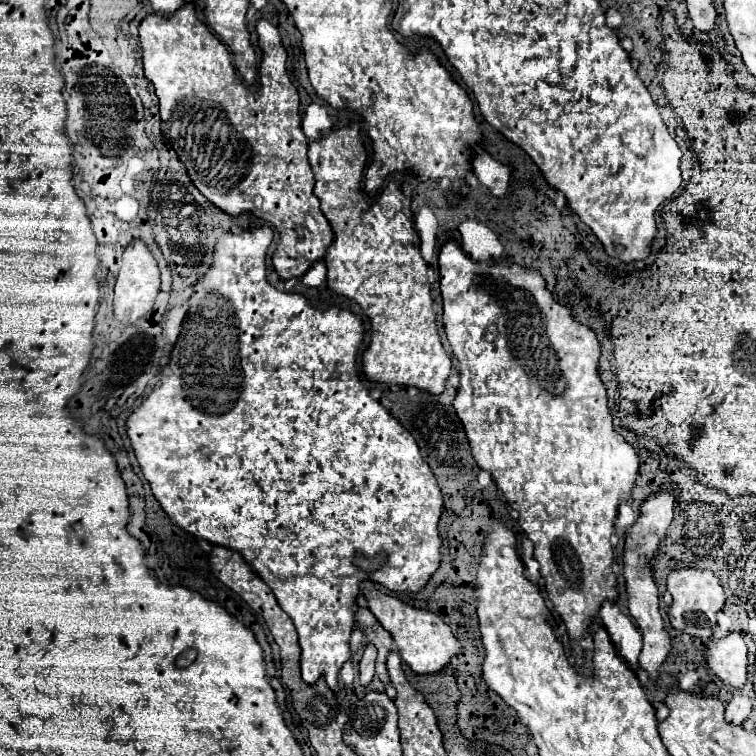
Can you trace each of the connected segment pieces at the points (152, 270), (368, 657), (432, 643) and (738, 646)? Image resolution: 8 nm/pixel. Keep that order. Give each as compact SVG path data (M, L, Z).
M134 239L122 255L122 267L120 267L118 279L116 279L116 289L114 289L114 317L116 317L116 321L120 321L124 325L136 323L142 315L146 315L152 309L158 291L160 291L158 263L156 263L154 255L150 253L148 245L142 239Z
M366 645L366 651L362 655L362 661L358 665L358 675L360 675L360 683L368 685L374 677L374 661L376 661L376 647L374 645Z
M362 583L362 593L368 599L368 607L374 613L374 617L378 617L380 625L392 635L392 639L394 639L394 643L400 651L402 661L408 663L414 673L418 673L418 675L438 673L450 663L450 659L454 655L458 655L462 651L460 641L454 637L454 633L442 621L440 615L436 615L432 611L426 611L426 609L410 607L396 597L384 595L376 589L374 583Z
M728 633L718 639L712 637L710 643L704 643L704 659L724 683L730 687L744 687L746 683L746 643L738 633Z

